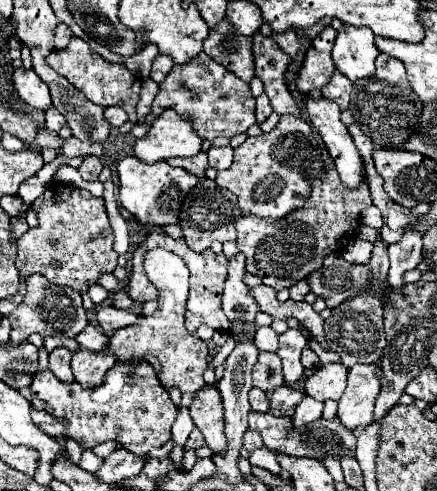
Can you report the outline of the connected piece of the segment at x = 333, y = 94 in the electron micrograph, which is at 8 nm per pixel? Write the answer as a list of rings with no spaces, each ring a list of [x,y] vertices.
[[[334,71],[332,79],[328,81],[328,85],[324,85],[322,95],[334,103],[340,105],[340,109],[348,109],[348,101],[350,101],[350,91],[352,91],[352,81],[348,81],[348,77],[344,77],[340,71]]]

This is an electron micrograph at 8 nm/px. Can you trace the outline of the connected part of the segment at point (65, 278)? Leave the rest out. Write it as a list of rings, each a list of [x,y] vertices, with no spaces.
[[[50,183],[30,207],[38,215],[40,225],[18,241],[16,267],[22,279],[38,273],[56,285],[68,285],[84,293],[86,281],[96,283],[100,275],[114,271],[118,253],[112,249],[114,235],[102,197],[94,197],[90,191],[72,185]]]

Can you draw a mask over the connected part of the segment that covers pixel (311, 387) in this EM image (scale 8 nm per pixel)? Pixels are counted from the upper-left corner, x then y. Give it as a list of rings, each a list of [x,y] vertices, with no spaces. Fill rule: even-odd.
[[[342,363],[320,365],[320,369],[306,379],[304,391],[316,401],[328,401],[328,399],[338,401],[346,389],[346,375],[348,369]]]

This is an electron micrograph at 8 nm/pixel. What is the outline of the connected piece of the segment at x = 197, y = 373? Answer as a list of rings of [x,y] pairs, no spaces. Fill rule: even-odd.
[[[152,249],[144,257],[144,271],[152,285],[158,289],[158,309],[148,317],[142,315],[134,325],[118,329],[102,353],[114,353],[118,361],[144,361],[144,355],[152,353],[162,365],[160,383],[166,389],[178,387],[182,393],[196,393],[204,387],[202,373],[208,367],[208,345],[200,337],[190,335],[184,327],[184,311],[189,293],[188,267],[178,255],[170,251]]]

